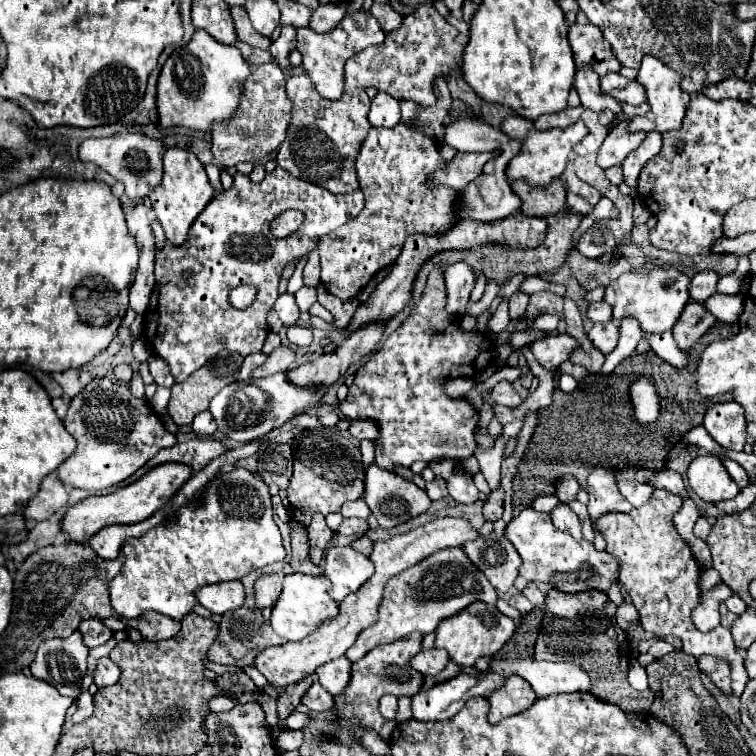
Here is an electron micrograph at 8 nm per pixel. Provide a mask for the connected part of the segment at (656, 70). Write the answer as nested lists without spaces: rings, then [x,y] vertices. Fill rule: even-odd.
[[[644,56],[636,80],[646,88],[646,96],[648,96],[648,102],[650,102],[650,112],[646,116],[634,118],[630,122],[632,132],[638,132],[638,130],[644,130],[644,132],[650,132],[650,130],[670,132],[670,130],[680,128],[682,126],[682,118],[686,114],[686,106],[690,102],[690,94],[680,88],[682,76],[678,72],[674,72],[672,68],[668,68],[662,60],[654,58],[654,56]]]

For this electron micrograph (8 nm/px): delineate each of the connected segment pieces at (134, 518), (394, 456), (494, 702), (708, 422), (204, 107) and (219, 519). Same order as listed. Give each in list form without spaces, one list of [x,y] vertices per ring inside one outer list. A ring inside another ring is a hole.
[[[168,462],[168,464],[160,464],[160,466],[152,468],[140,480],[136,480],[124,488],[118,488],[112,494],[88,496],[86,500],[68,508],[68,514],[62,520],[62,530],[72,536],[72,542],[84,544],[90,536],[94,536],[98,530],[102,530],[106,526],[142,522],[142,520],[150,518],[154,512],[158,512],[160,508],[164,508],[172,500],[172,496],[188,482],[190,472],[192,470],[186,464]]]
[[[436,266],[428,274],[422,298],[418,300],[418,304],[414,304],[410,316],[402,322],[402,326],[396,332],[392,332],[384,340],[382,348],[370,358],[370,362],[358,368],[346,400],[340,402],[340,412],[348,420],[370,418],[378,424],[378,438],[374,440],[376,464],[390,472],[396,472],[396,466],[410,468],[412,462],[416,460],[434,462],[442,458],[448,458],[448,460],[472,458],[476,448],[476,430],[480,424],[480,414],[466,398],[448,398],[444,392],[444,382],[462,378],[462,376],[474,378],[494,360],[496,360],[496,342],[486,332],[480,332],[480,330],[464,332],[460,328],[460,316],[454,316],[452,312],[446,310],[444,268]],[[438,366],[440,366],[440,374],[430,374]]]
[[[520,676],[506,678],[504,686],[488,698],[490,724],[498,724],[502,718],[524,712],[526,708],[530,708],[534,704],[536,698],[538,698],[536,692],[532,690],[532,686],[524,678],[520,678]]]
[[[718,402],[706,410],[704,426],[710,436],[726,450],[740,452],[746,442],[746,416],[740,404]]]
[[[196,30],[190,44],[174,50],[162,66],[156,94],[156,126],[160,130],[184,126],[196,132],[208,132],[214,122],[228,122],[240,104],[248,74],[250,66],[236,46],[224,46],[204,30]]]
[[[236,466],[230,472],[222,472],[212,480],[212,484],[208,484],[202,508],[182,506],[174,520],[148,530],[142,538],[132,540],[128,538],[126,544],[122,546],[122,554],[124,554],[122,570],[110,582],[112,608],[126,618],[136,618],[144,612],[156,610],[174,620],[182,620],[198,604],[196,590],[200,590],[206,584],[240,580],[252,570],[258,570],[266,564],[282,562],[286,550],[282,546],[280,530],[272,518],[268,486],[256,474]]]

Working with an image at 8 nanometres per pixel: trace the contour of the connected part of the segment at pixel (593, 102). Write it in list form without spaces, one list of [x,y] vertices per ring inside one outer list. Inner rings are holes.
[[[578,68],[576,78],[574,78],[574,88],[576,88],[584,108],[590,108],[594,112],[610,110],[616,116],[620,116],[620,112],[622,112],[620,104],[612,96],[608,96],[600,90],[600,76],[594,72],[594,68]]]

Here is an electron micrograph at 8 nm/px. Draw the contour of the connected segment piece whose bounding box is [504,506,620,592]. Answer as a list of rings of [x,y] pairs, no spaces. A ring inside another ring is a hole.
[[[532,506],[514,516],[504,530],[504,536],[514,544],[522,556],[520,576],[532,582],[544,582],[560,592],[600,590],[608,592],[618,582],[620,562],[610,552],[598,552],[588,540],[572,540],[572,536],[554,528],[550,514],[536,512]]]

